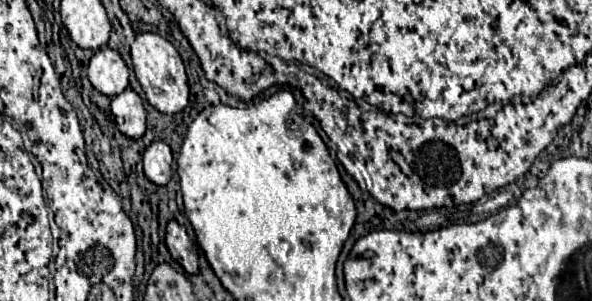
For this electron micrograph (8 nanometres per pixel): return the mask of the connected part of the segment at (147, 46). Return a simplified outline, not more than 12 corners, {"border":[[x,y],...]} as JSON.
{"border":[[156,33],[132,43],[148,103],[166,115],[188,105],[184,63]]}

